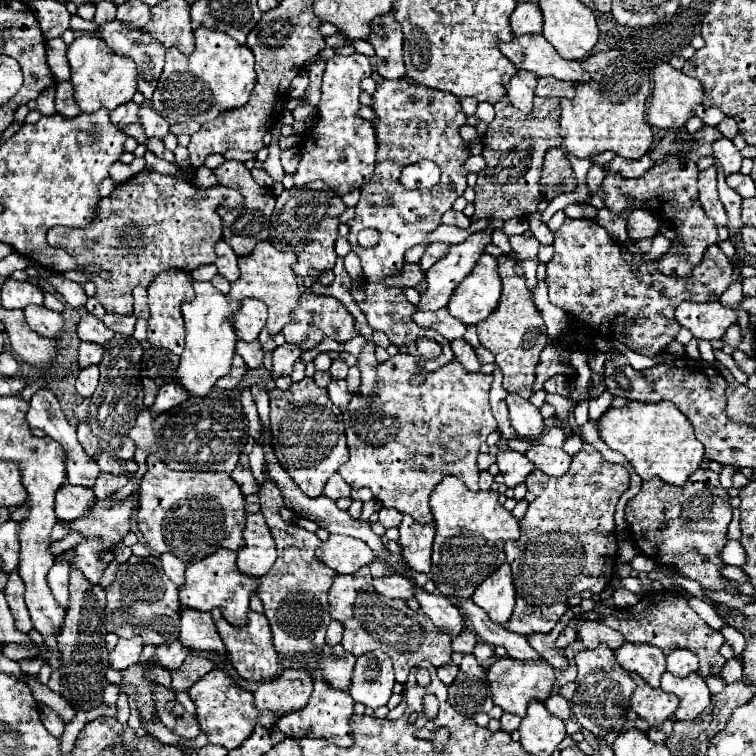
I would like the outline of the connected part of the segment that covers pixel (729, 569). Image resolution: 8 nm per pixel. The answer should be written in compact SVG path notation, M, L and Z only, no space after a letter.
M724 565L721 570L724 577L739 583L749 583L749 577L740 567Z

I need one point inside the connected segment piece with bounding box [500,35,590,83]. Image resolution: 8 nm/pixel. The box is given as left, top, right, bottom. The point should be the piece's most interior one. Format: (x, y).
(533, 53)

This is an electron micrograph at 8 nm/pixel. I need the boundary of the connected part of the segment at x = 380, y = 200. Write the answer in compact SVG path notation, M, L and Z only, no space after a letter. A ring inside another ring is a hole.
M400 79L400 81L380 81L376 85L376 91L372 93L372 109L374 109L374 127L376 127L376 137L378 137L378 147L380 151L376 151L376 175L372 175L372 183L366 183L362 187L362 195L360 195L360 201L356 205L356 215L348 221L348 227L350 227L350 235L348 235L348 241L352 245L352 251L360 257L362 261L362 267L364 267L364 285L366 285L366 301L360 303L366 319L368 319L368 325L376 331L382 331L388 335L390 343L400 347L400 345L406 345L408 347L408 353L410 355L418 355L416 351L416 341L426 337L426 339L434 339L440 347L442 347L442 355L432 359L432 365L434 369L438 369L438 365L446 365L454 353L450 349L450 343L438 335L434 329L422 329L418 327L414 321L412 321L412 315L416 311L416 307L402 295L402 289L396 289L396 287L386 287L384 285L384 279L394 275L398 269L402 269L404 265L404 253L422 243L426 239L428 233L432 233L438 225L440 225L440 219L444 215L444 211L452 209L452 203L466 191L466 175L468 171L464 169L464 161L470 157L468 153L468 143L460 137L460 127L466 125L466 115L460 107L460 99L454 97L452 93L446 93L446 91L436 91L436 89L430 89L430 87L424 87L420 83L412 83L412 81L406 81L406 79ZM422 159L430 159L434 161L440 171L442 171L442 177L440 177L440 183L436 183L434 187L430 189L406 189L402 187L400 183L400 173L406 165L412 165L412 163L418 163ZM362 229L376 229L380 233L380 239L378 239L378 245L370 247L370 249L362 249L358 243L356 243L356 235L362 231Z

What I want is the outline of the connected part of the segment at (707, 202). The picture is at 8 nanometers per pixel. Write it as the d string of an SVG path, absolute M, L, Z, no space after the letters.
M708 167L708 169L700 171L698 191L700 191L700 205L706 211L706 215L710 219L714 219L716 225L726 225L728 217L718 199L718 189L716 189L716 167Z

